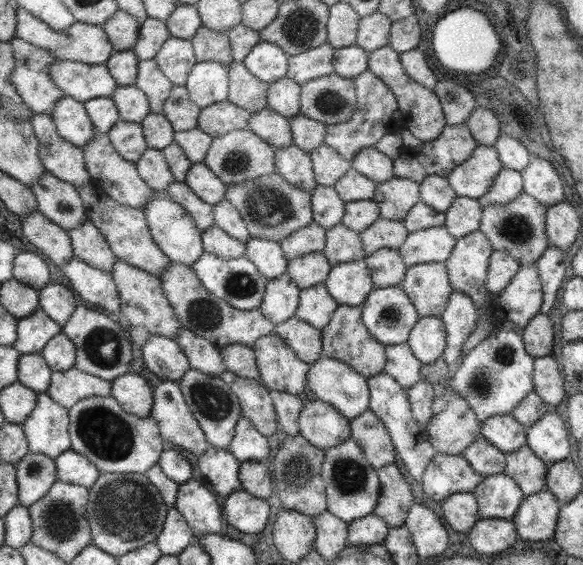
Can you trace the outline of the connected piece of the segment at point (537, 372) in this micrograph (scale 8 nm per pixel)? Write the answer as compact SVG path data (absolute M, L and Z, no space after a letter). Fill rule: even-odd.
M553 356L533 357L532 385L533 392L550 409L553 409L565 398L563 389L564 378L557 369L557 362Z

